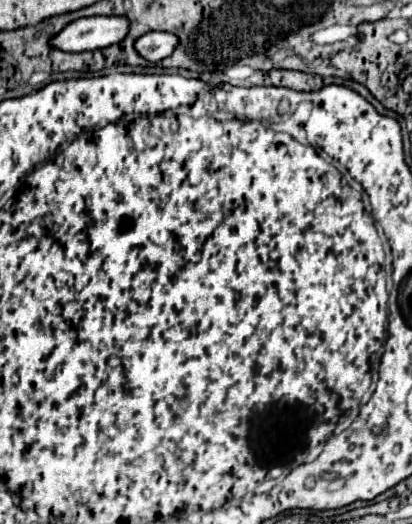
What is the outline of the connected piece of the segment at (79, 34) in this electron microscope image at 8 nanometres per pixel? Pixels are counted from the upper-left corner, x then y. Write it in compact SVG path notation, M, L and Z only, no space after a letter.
M82 17L68 23L52 41L50 47L60 51L94 51L120 43L128 33L128 19L124 17Z

